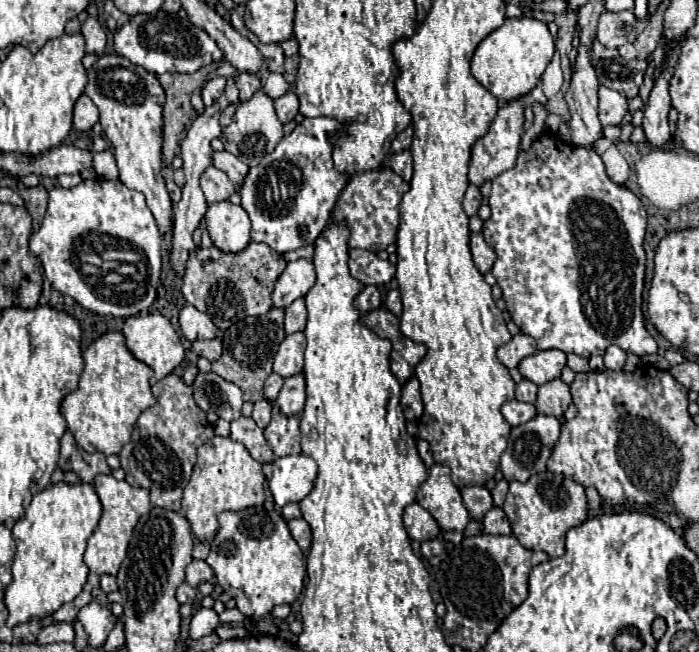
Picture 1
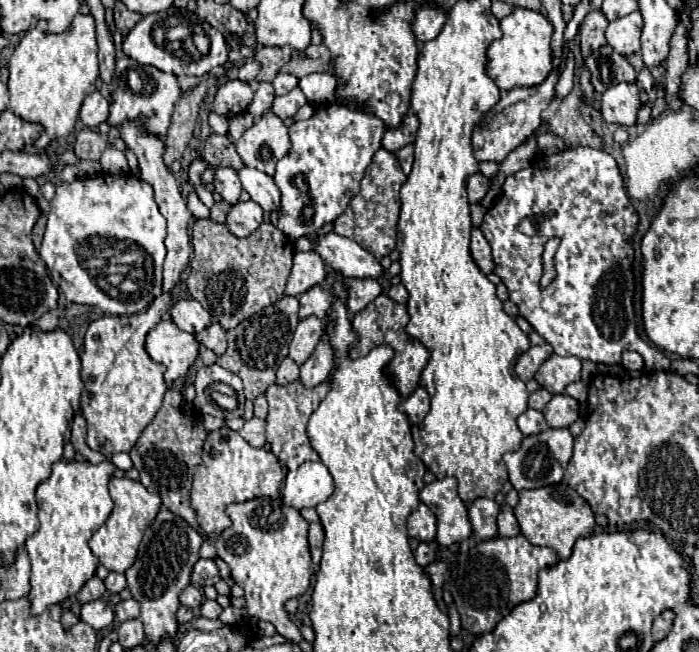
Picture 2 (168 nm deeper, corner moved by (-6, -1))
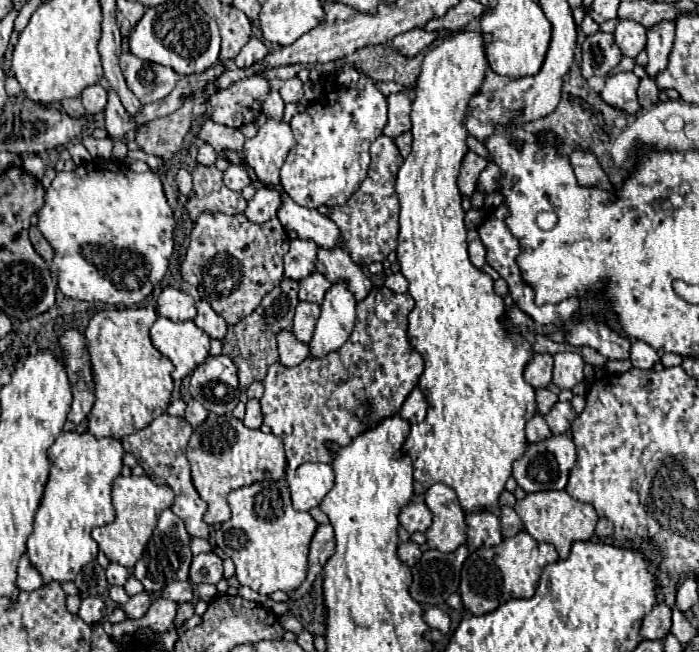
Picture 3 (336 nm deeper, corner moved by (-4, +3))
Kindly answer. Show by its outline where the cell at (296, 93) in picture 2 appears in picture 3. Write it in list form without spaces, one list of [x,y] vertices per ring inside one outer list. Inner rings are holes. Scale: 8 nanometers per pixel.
[[[291,78],[281,86],[281,98],[285,104],[289,102],[301,102],[303,98],[303,82],[299,78]]]

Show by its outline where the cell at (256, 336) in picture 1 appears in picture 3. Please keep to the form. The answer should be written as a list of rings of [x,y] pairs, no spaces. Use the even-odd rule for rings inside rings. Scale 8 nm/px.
[[[285,278],[277,288],[273,288],[259,308],[251,312],[247,318],[243,318],[239,324],[229,326],[229,332],[223,340],[223,354],[233,360],[239,372],[239,390],[245,392],[251,382],[263,382],[267,374],[267,366],[275,364],[279,360],[277,356],[277,334],[283,330],[291,330],[291,320],[295,314],[297,304],[297,282]]]

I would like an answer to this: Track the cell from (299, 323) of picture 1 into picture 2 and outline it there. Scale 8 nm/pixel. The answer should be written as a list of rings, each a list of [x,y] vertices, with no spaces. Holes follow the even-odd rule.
[[[313,286],[309,288],[307,292],[303,292],[299,296],[299,318],[305,318],[305,316],[317,316],[317,318],[325,318],[329,308],[331,308],[331,300],[333,300],[333,294],[329,288],[325,286]]]

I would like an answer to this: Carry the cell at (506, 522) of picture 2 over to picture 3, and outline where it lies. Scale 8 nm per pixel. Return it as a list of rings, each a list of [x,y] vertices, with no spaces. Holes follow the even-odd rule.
[[[503,506],[501,512],[499,512],[499,520],[501,520],[501,532],[503,532],[503,538],[511,538],[515,536],[517,532],[523,530],[523,522],[521,518],[517,516],[517,512],[509,506]]]

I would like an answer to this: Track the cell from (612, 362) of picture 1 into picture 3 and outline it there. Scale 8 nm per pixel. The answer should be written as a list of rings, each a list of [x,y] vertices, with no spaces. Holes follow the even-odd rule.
[[[633,342],[629,360],[635,368],[653,368],[659,362],[659,352],[645,342]]]

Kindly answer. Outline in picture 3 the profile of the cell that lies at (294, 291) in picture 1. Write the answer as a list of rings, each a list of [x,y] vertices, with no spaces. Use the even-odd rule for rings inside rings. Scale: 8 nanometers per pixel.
[[[301,238],[291,240],[291,248],[285,254],[285,278],[299,282],[307,278],[311,272],[315,272],[317,250],[319,246],[311,240],[301,240]]]

